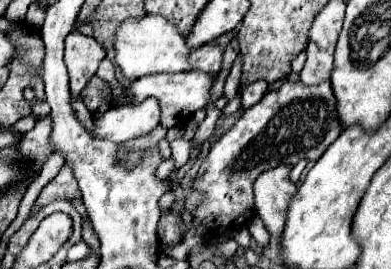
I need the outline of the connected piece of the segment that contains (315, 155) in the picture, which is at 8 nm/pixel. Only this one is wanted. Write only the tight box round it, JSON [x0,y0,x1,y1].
[194,81,342,231]

